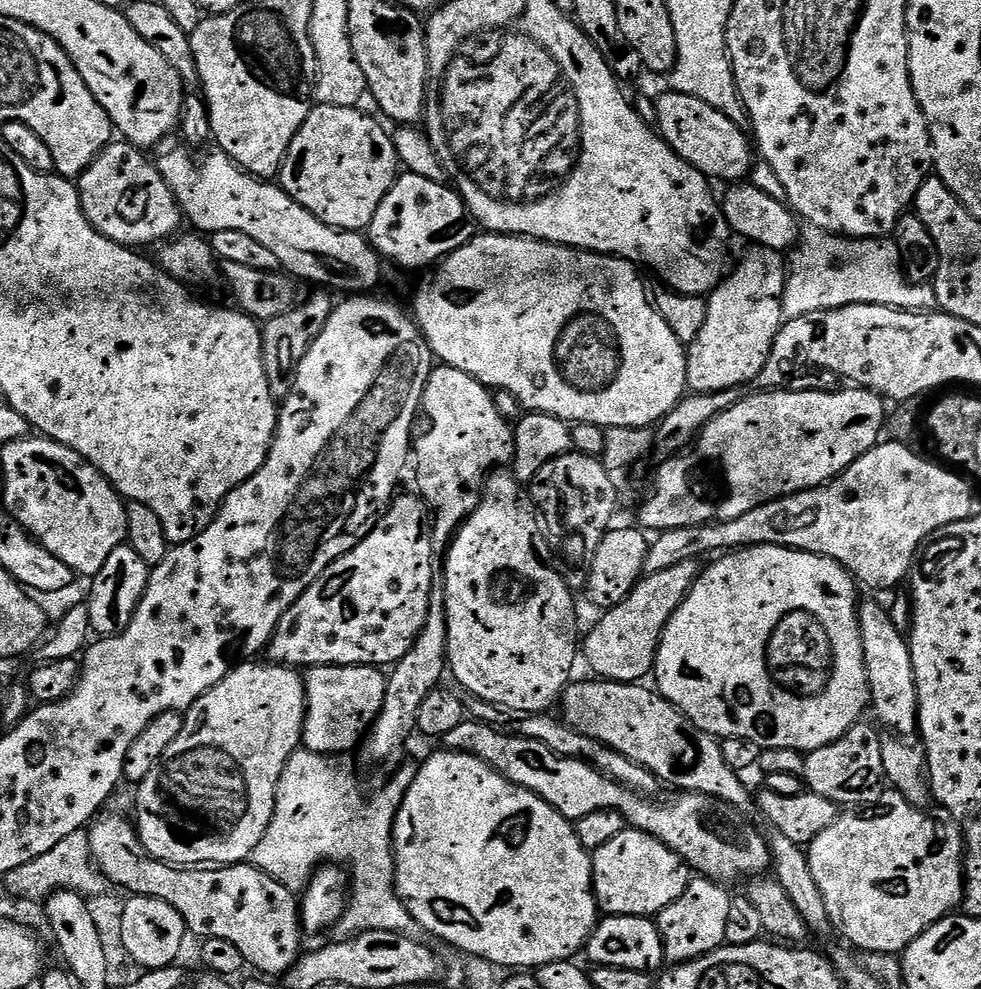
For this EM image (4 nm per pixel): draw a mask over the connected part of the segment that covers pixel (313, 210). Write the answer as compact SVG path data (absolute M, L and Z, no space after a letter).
M313 107L292 140L278 173L278 183L310 214L342 232L363 233L398 179L398 159L390 132L359 107Z

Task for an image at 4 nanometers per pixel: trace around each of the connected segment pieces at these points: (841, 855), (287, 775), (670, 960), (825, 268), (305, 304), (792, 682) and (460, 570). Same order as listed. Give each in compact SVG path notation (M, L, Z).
M895 790L881 791L879 800L875 804L857 807L855 810L844 810L837 815L836 820L818 838L814 838L811 844L807 845L806 851L810 862L810 874L814 874L814 882L818 882L818 890L822 890L822 902L826 902L826 914L830 914L830 922L833 929L841 932L847 943L853 949L861 948L864 952L896 952L903 953L905 948L914 942L934 922L943 920L945 916L955 913L961 907L964 899L964 833L960 831L960 825L955 822L943 824L940 820L935 820L923 808L916 808L901 792Z
M298 750L286 762L282 778L276 791L274 818L258 846L252 851L251 863L260 868L270 878L282 882L291 892L300 894L307 888L312 873L321 867L322 862L336 866L346 866L350 873L350 895L348 907L342 918L334 926L335 935L347 938L366 930L390 930L391 932L411 933L414 928L412 916L396 893L396 854L392 850L392 827L402 798L416 777L416 768L400 768L396 777L381 792L364 797L360 793L360 780L352 776L352 764L347 755L327 756L317 752Z
M707 878L689 879L686 894L678 902L670 902L666 910L655 917L662 934L664 959L669 965L685 964L721 947L729 939L728 923L732 920L732 900L723 883Z
M813 227L807 231L801 240L799 237L794 248L796 257L790 260L791 267L787 269L788 280L784 283L782 298L785 320L851 304L877 304L903 308L905 312L937 307L935 287L928 282L909 280L900 264L899 254L887 239L849 238Z
M316 290L309 300L301 299L299 303L287 312L285 316L270 318L263 321L260 337L262 338L262 362L266 370L266 378L270 382L270 390L277 401L283 402L288 397L288 391L292 389L292 378L308 347L322 334L326 322L330 318L334 307L329 293L324 290Z
M753 544L751 548L728 550L712 562L709 568L705 567L697 576L682 606L674 610L660 639L654 669L657 684L655 687L660 695L665 696L691 724L698 726L703 732L708 732L713 738L750 738L750 742L758 742L761 750L785 748L807 754L842 738L842 734L846 734L846 730L853 728L863 717L860 715L863 714L864 708L866 712L870 704L862 634L858 622L857 581L838 561L831 560L828 556L799 552L797 548L783 548L777 544Z
M496 470L487 477L482 489L480 505L470 514L468 519L461 524L452 538L446 555L443 557L444 569L444 596L446 597L446 614L448 615L448 668L450 676L453 676L459 687L468 696L477 696L486 702L494 702L498 706L510 710L522 710L523 712L548 712L549 709L564 695L564 689L573 679L572 667L578 660L578 636L576 640L576 604L572 601L573 589L564 581L564 572L558 567L554 559L554 549L548 534L548 524L544 515L540 513L531 495L522 489L521 481L508 470Z

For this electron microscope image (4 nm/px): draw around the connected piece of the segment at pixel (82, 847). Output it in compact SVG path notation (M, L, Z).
M81 830L70 834L54 850L34 858L34 862L26 862L26 866L18 866L18 870L9 872L3 877L2 884L5 884L16 896L25 896L28 900L43 902L62 888L69 888L71 892L79 892L85 898L93 898L106 888L104 875L99 868L92 863L92 852L88 848L87 831Z

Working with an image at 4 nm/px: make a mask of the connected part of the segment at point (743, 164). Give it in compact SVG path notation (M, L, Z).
M665 90L660 97L655 97L654 103L656 106L654 124L658 129L659 135L664 137L664 141L681 158L686 162L690 162L690 166L694 166L704 176L711 178L713 181L740 182L751 173L754 167L754 159L752 160L752 152L754 156L753 145L750 143L749 137L748 140L744 137L743 131L745 129L730 118L726 118L726 114L722 114L718 110L714 110L714 106L702 102L702 98L694 98L690 94L682 94L671 90Z

